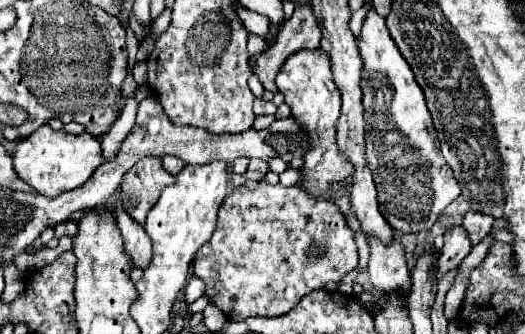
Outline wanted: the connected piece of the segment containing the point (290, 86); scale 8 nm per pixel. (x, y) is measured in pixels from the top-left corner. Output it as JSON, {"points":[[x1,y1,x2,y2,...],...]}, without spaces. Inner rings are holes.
{"points":[[298,51,298,55,292,55,282,65,278,77,276,77,278,91,284,95,284,103,292,111,292,119,302,127,302,131,308,135,308,151,302,157,302,189,318,199,318,197,334,197,334,195,346,195,350,193,350,181,354,167,352,163,340,155,338,143,336,143,336,123,340,117,340,93,338,87,332,81,330,73,330,59,316,51],[340,183,344,189,334,193,332,185]]}

